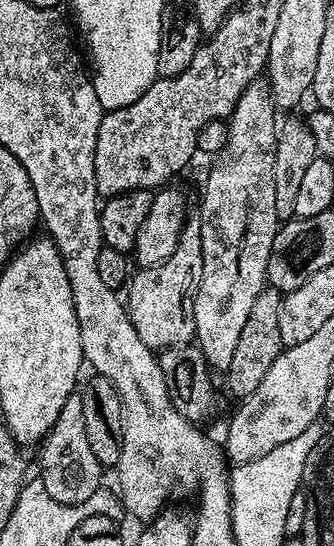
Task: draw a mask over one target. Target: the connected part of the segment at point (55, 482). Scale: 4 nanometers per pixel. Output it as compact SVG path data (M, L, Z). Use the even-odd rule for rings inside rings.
M74 395L63 403L59 419L49 429L49 434L40 442L41 471L39 477L47 487L51 501L66 506L77 505L90 499L97 489L102 488L101 473L103 467L91 451L91 442L87 439L87 419L83 419L83 399Z

